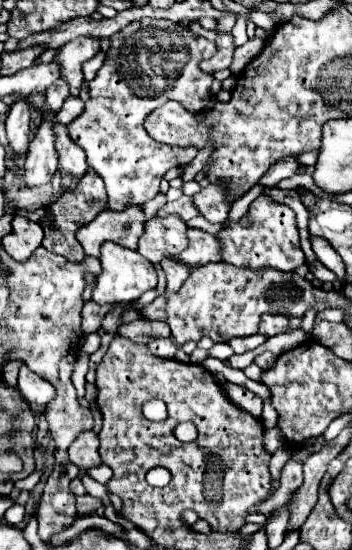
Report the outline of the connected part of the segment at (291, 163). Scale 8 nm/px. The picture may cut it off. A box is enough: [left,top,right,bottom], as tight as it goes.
[259,156,299,188]

